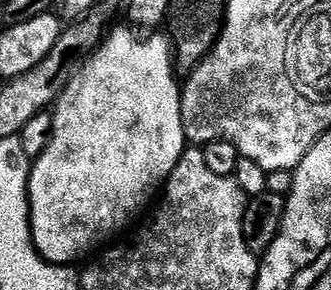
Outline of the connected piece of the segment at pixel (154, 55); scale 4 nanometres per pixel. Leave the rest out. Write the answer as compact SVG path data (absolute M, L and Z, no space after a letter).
M111 29L103 38L101 46L81 63L80 69L71 77L69 84L52 107L54 127L50 142L44 148L43 154L33 159L30 168L30 234L34 238L34 247L38 249L40 257L45 262L53 262L55 266L74 264L77 258L82 258L85 254L92 253L97 246L112 241L150 201L155 201L156 195L165 187L171 172L176 168L180 156L188 149L182 123L182 91L180 82L174 79L176 62L172 57L171 39L166 36L161 38L161 33L158 32L143 36L133 29L127 29Z

